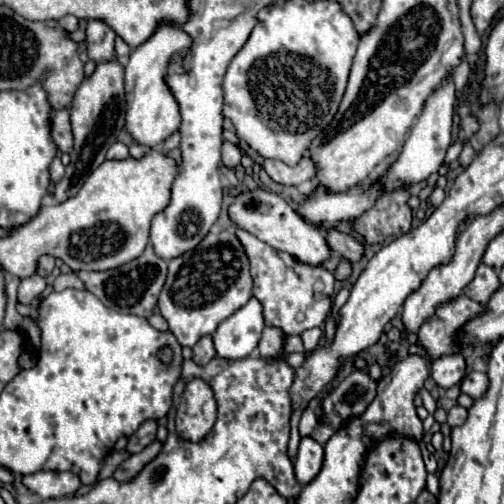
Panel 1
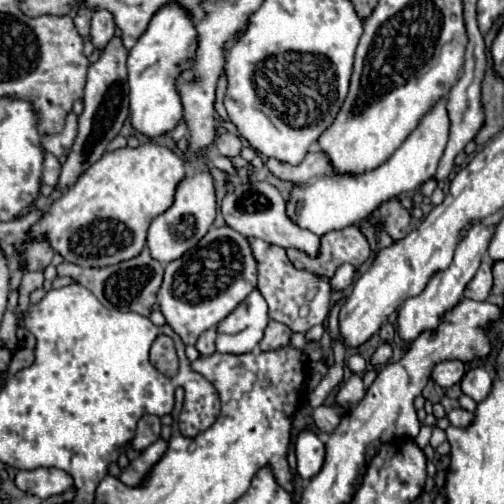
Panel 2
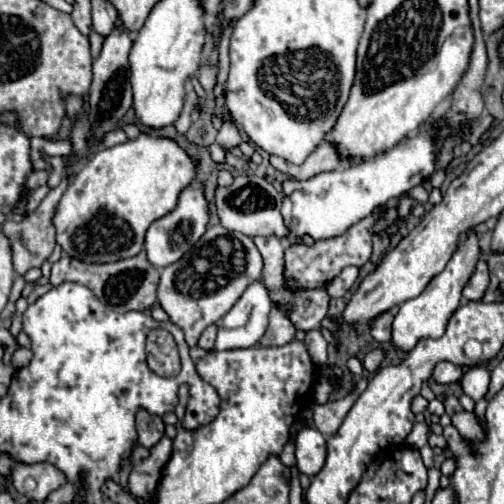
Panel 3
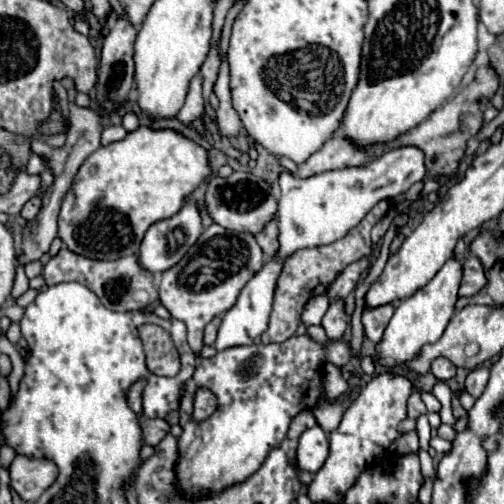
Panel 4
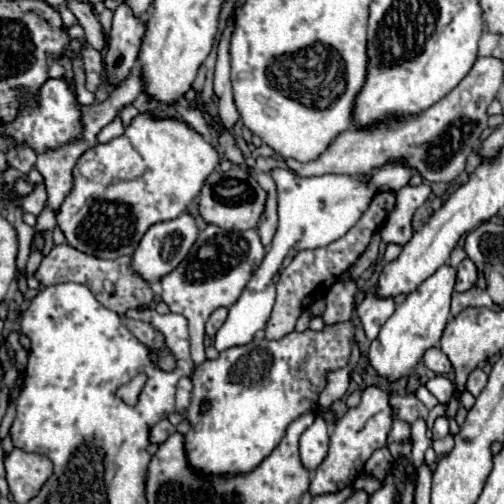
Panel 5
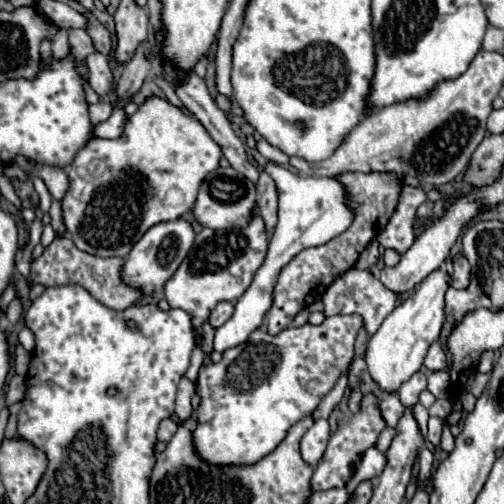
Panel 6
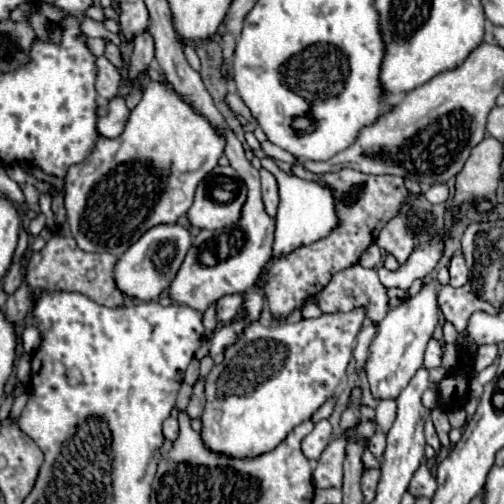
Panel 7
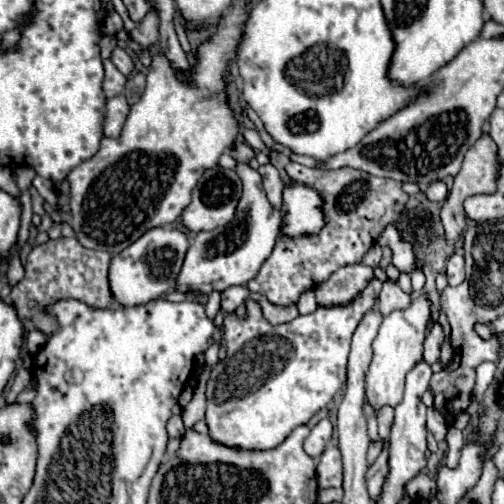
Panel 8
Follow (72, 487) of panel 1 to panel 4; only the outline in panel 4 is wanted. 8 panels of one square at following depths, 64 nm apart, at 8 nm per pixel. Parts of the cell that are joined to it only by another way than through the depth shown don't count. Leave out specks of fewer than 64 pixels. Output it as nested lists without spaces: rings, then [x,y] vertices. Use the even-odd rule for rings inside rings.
[[[16,456],[10,464],[12,488],[26,502],[36,502],[58,478],[58,466],[50,460],[32,460],[26,456]]]

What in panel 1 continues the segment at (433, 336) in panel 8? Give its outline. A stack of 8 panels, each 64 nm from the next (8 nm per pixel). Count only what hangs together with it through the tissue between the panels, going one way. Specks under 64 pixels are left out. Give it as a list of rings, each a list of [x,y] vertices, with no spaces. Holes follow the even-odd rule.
[[[460,352],[446,354],[446,356],[438,358],[430,370],[432,380],[442,388],[452,388],[452,386],[460,384],[464,374],[466,374],[466,362]]]

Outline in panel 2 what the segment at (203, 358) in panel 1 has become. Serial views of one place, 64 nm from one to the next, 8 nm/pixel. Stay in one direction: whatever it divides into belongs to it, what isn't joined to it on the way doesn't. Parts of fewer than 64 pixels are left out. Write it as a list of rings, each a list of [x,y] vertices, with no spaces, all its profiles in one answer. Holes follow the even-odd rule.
[[[210,328],[208,332],[204,332],[202,336],[200,336],[200,340],[196,342],[196,348],[198,348],[198,352],[200,352],[200,356],[212,356],[214,352],[216,352],[216,348],[214,348],[214,338],[216,338],[216,328]]]

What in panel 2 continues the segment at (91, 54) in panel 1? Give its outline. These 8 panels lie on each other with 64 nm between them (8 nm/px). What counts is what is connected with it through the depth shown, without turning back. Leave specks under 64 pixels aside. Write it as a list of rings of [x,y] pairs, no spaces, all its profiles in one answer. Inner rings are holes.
[[[94,10],[92,12],[92,24],[90,24],[90,40],[98,52],[104,52],[108,42],[114,38],[116,26],[110,12]]]

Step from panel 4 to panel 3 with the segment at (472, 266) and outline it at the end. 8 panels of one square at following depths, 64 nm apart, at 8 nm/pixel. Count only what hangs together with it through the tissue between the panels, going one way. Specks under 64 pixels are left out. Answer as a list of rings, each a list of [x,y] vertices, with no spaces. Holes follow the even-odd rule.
[[[482,256],[476,264],[476,272],[472,274],[472,278],[468,280],[462,296],[466,300],[482,300],[484,298],[484,292],[490,284],[490,274],[488,274],[488,264],[486,264],[486,258]]]

